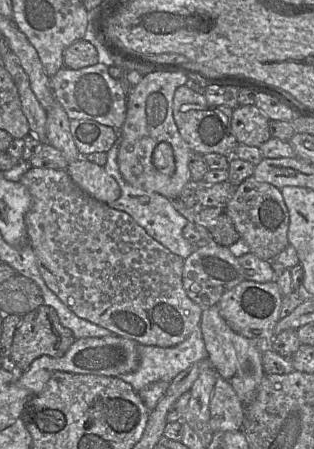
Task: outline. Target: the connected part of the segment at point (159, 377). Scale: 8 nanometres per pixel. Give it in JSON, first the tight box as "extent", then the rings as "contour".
{"extent":[118,325,208,392],"contour":[[[198,325],[181,343],[172,347],[138,345],[139,365],[131,373],[118,376],[137,392],[159,381],[172,382],[181,372],[208,359],[202,331]]]}

